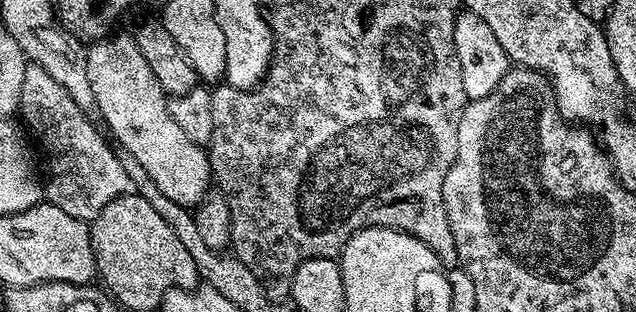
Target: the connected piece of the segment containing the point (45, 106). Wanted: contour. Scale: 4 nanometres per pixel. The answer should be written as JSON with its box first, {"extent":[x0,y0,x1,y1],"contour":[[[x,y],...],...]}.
{"extent":[18,63,132,222],"contour":[[[25,63],[18,116],[34,140],[36,135],[35,143],[38,148],[40,143],[44,151],[42,164],[48,167],[48,176],[46,172],[42,180],[43,199],[85,222],[102,214],[105,206],[114,202],[114,198],[125,195],[132,184],[123,162],[116,157],[117,149],[99,127],[96,129],[88,121],[88,115],[62,86],[58,86],[58,82],[54,82],[54,78],[50,78],[50,74],[46,74],[46,70],[42,70],[42,66]]]}

